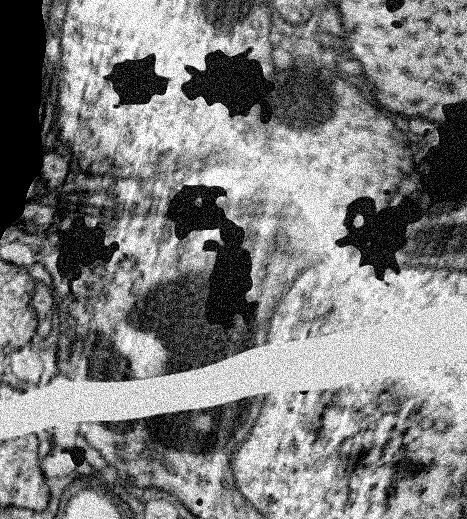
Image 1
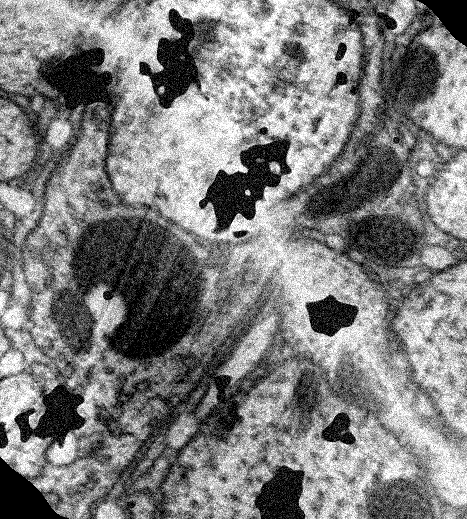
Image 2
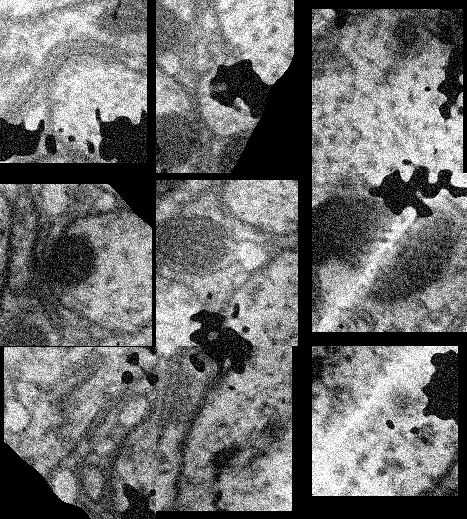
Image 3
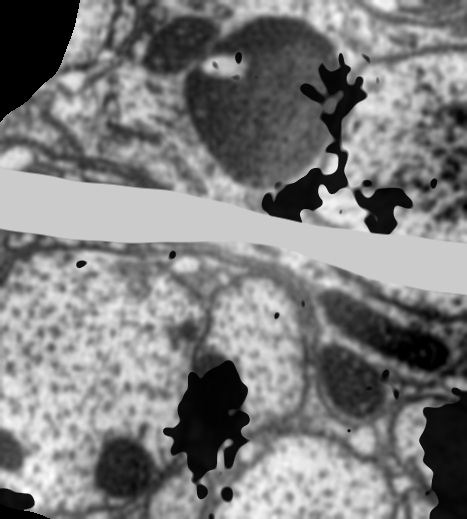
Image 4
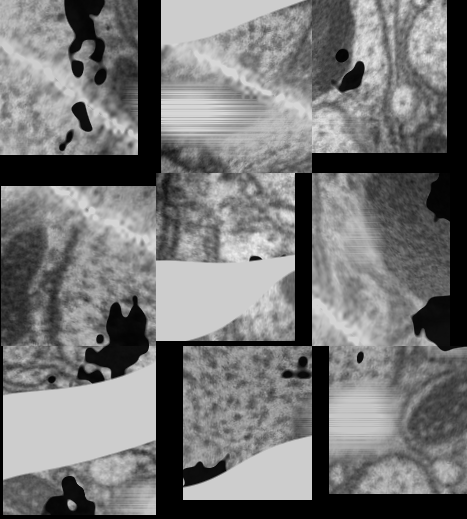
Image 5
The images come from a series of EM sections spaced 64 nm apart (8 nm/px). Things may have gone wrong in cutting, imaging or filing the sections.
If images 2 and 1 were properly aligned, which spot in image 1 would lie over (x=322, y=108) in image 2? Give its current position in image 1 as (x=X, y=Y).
(x=465, y=375)

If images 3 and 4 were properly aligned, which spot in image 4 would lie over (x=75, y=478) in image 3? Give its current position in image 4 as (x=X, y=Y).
(x=27, y=166)

